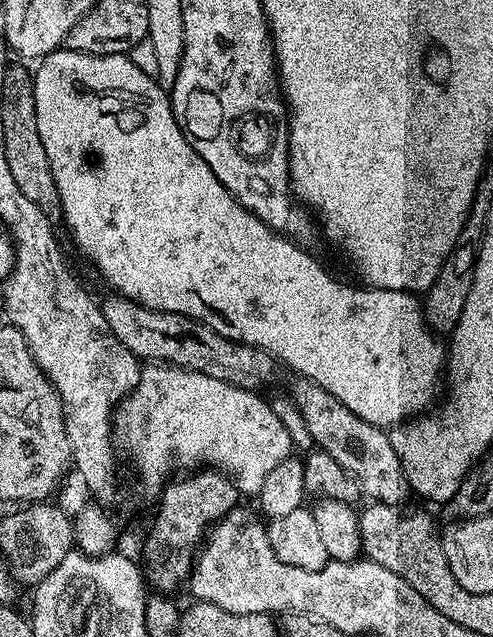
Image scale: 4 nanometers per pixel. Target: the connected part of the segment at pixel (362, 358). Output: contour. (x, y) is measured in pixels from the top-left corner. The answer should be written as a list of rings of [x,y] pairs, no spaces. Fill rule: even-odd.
[[[63,46],[38,61],[36,68],[39,69],[34,69],[33,83],[35,85],[35,105],[37,106],[37,134],[41,134],[41,138],[45,142],[45,154],[55,152],[55,160],[87,160],[87,254],[89,254],[89,259],[99,267],[100,274],[115,287],[112,289],[116,293],[128,296],[130,300],[135,300],[138,304],[144,304],[146,308],[161,310],[162,312],[176,312],[182,316],[199,320],[205,326],[209,326],[214,332],[221,334],[225,338],[229,338],[235,344],[248,344],[254,348],[265,350],[282,367],[284,364],[285,367],[292,368],[292,373],[295,376],[309,378],[314,384],[321,386],[321,390],[333,394],[333,398],[337,398],[337,402],[341,402],[346,408],[353,410],[353,414],[357,414],[357,418],[365,418],[365,422],[369,422],[377,428],[384,430],[390,429],[392,426],[401,424],[405,420],[410,420],[420,414],[426,413],[436,403],[435,387],[438,384],[440,387],[441,384],[441,373],[445,368],[445,348],[442,343],[439,345],[439,340],[435,337],[438,335],[432,331],[427,323],[427,319],[423,316],[423,306],[418,295],[402,292],[401,290],[385,290],[384,288],[372,288],[370,286],[358,286],[359,288],[354,288],[351,284],[342,284],[341,281],[334,280],[309,253],[302,252],[299,249],[302,247],[296,241],[284,236],[282,232],[274,232],[268,224],[261,222],[261,218],[257,218],[252,212],[245,210],[245,206],[241,206],[241,202],[237,202],[237,198],[233,198],[233,194],[229,194],[229,190],[225,190],[225,186],[221,186],[221,182],[217,180],[217,174],[213,174],[213,170],[209,170],[205,158],[201,158],[201,154],[197,154],[197,150],[193,150],[191,141],[187,139],[187,136],[177,122],[177,118],[173,114],[170,95],[159,85],[158,79],[139,70],[127,54],[94,56],[91,52],[73,52],[70,48]]]

